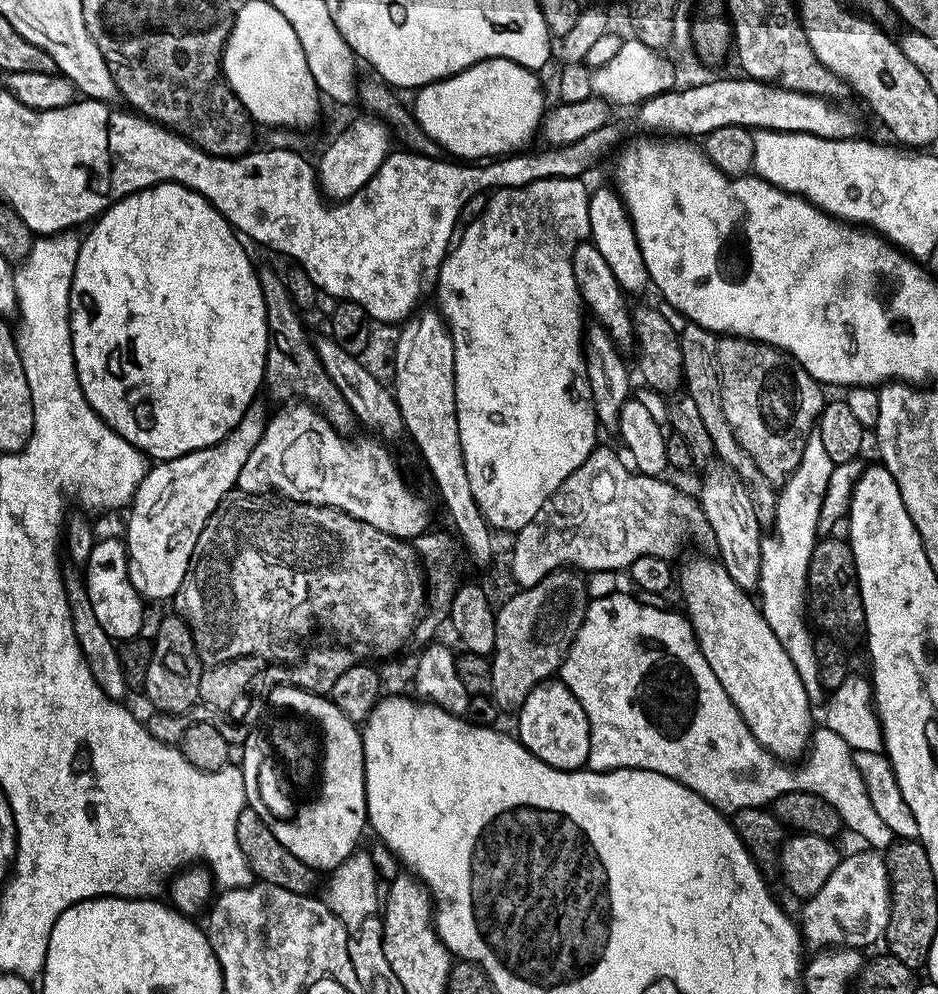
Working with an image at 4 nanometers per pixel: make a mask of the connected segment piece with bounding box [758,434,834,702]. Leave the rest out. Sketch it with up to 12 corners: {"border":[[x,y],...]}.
{"border":[[822,438],[779,489],[760,611],[808,699],[823,701],[808,567],[833,467]]}

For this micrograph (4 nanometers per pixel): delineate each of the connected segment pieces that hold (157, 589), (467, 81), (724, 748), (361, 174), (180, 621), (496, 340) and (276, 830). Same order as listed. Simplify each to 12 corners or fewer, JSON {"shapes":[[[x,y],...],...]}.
{"shapes":[[[253,402],[214,446],[149,467],[122,533],[145,601],[177,595],[258,446]],[[483,60],[415,93],[449,157],[484,162],[540,131],[533,69]],[[589,599],[559,679],[593,772],[674,778],[725,814],[813,792],[872,850],[851,746],[766,751],[679,611]],[[361,114],[315,165],[329,201],[348,200],[394,148],[391,131]],[[166,617],[142,689],[155,711],[200,698],[200,655],[187,622]],[[498,188],[440,268],[466,478],[515,534],[597,447],[589,189]],[[269,687],[246,804],[306,866],[368,824],[364,738],[327,695]]]}

